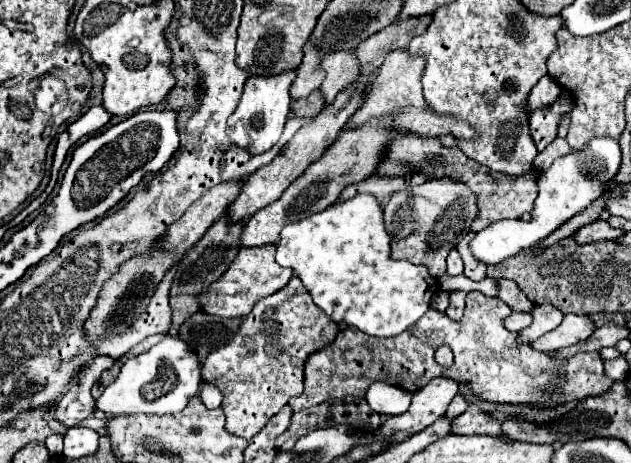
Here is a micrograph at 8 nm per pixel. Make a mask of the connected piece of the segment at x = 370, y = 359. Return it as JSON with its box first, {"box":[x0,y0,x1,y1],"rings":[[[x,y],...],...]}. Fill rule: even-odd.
{"box":[288,292,610,412],"rings":[[[470,292],[466,300],[466,312],[460,322],[452,322],[446,314],[430,308],[416,326],[410,326],[404,334],[392,336],[392,338],[374,338],[364,332],[360,332],[354,326],[348,326],[346,330],[340,330],[336,338],[324,346],[322,350],[314,352],[308,356],[304,364],[304,392],[298,398],[292,398],[288,404],[292,406],[294,412],[302,408],[316,406],[328,398],[344,398],[348,394],[352,396],[364,396],[366,388],[374,380],[388,380],[392,384],[400,384],[410,392],[420,390],[426,386],[432,378],[436,376],[446,376],[454,378],[460,384],[466,382],[482,400],[490,402],[514,402],[514,404],[536,404],[536,406],[558,406],[568,400],[582,400],[586,396],[596,396],[608,390],[610,382],[604,378],[604,368],[602,368],[602,358],[598,352],[580,352],[568,362],[552,362],[550,352],[534,352],[530,350],[528,344],[518,346],[516,342],[516,332],[508,332],[502,324],[502,318],[510,314],[510,306],[504,304],[500,298],[488,298],[482,292]],[[448,344],[454,352],[454,364],[450,368],[442,368],[434,360],[434,352],[442,346]]]}

